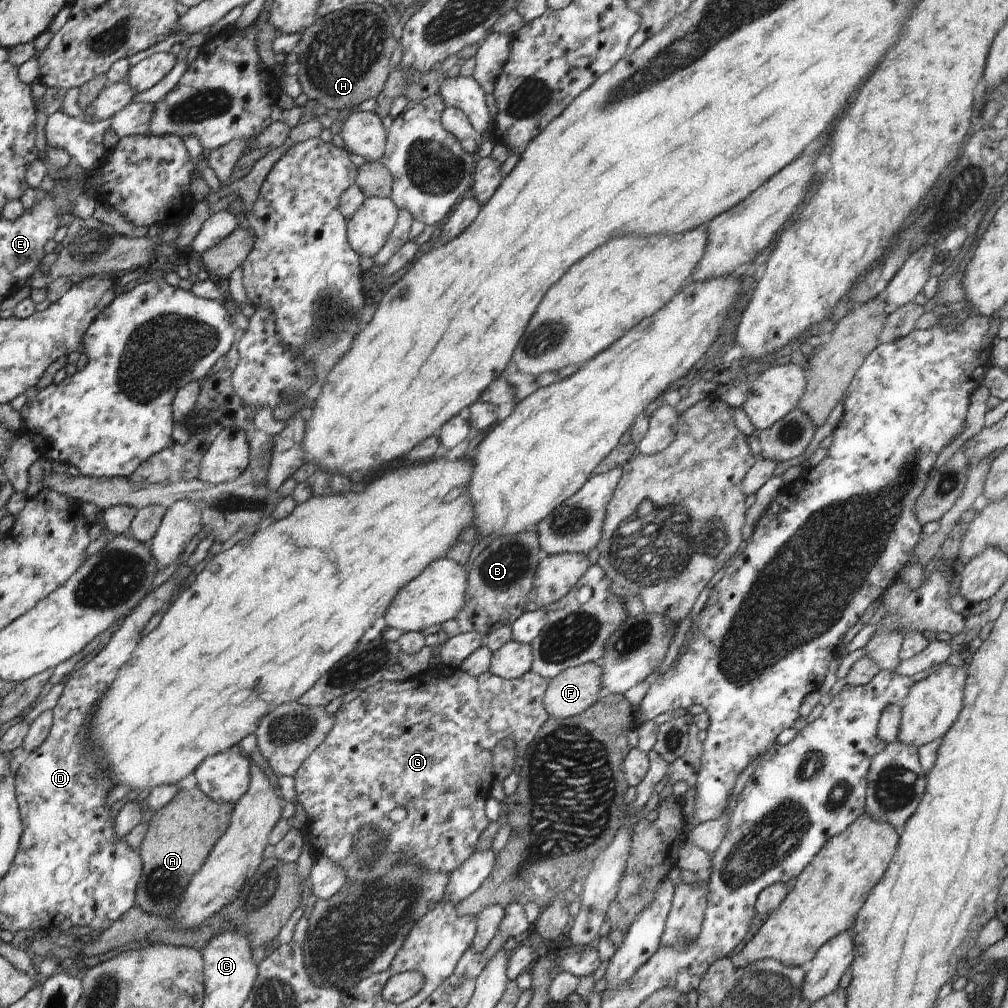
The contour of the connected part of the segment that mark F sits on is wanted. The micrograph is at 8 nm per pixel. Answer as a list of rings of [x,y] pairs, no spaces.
[[[595,662],[567,668],[549,680],[544,706],[550,717],[578,716],[602,698],[603,670]]]

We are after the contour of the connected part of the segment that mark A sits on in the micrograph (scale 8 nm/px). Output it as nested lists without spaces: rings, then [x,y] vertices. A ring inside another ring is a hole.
[[[196,786],[179,790],[164,808],[153,813],[138,852],[143,867],[135,892],[135,906],[150,914],[173,915],[191,878],[202,868],[216,841],[226,832],[233,810],[234,804],[213,801]]]

